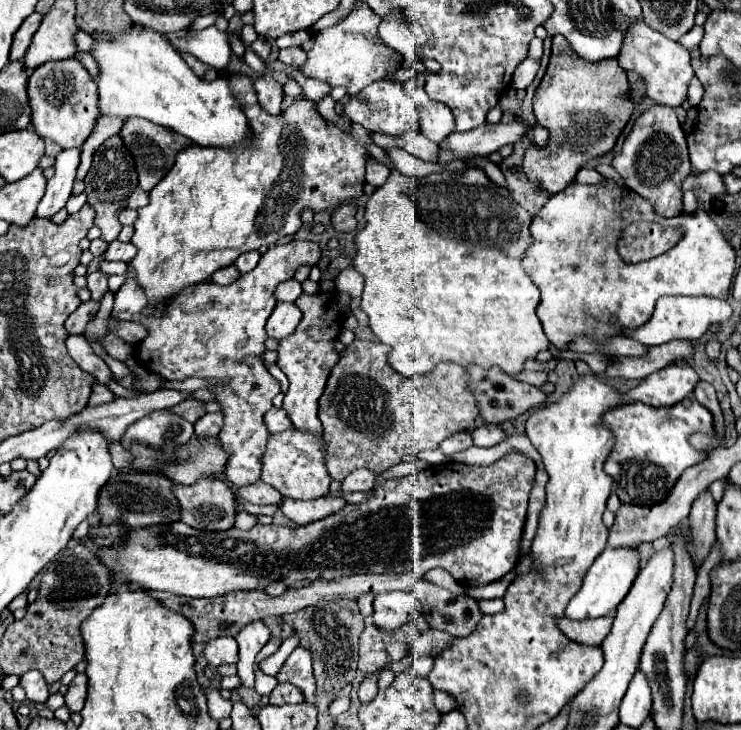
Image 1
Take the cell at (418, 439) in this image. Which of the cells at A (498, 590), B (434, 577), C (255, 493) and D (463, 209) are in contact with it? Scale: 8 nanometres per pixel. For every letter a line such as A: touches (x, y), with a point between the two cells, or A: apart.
A: apart
B: apart
C: apart
D: touches (417, 375)

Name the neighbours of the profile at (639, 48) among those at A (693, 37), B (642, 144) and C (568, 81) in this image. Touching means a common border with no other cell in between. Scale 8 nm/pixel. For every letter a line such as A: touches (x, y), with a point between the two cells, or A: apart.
A: touches (684, 46)
B: touches (665, 104)
C: touches (620, 66)

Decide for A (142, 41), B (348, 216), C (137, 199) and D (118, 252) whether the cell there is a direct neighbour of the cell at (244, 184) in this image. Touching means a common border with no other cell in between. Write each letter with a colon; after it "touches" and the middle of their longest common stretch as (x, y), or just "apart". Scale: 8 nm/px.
A: touches (245, 116)
B: touches (344, 202)
C: touches (146, 204)
D: touches (135, 248)

